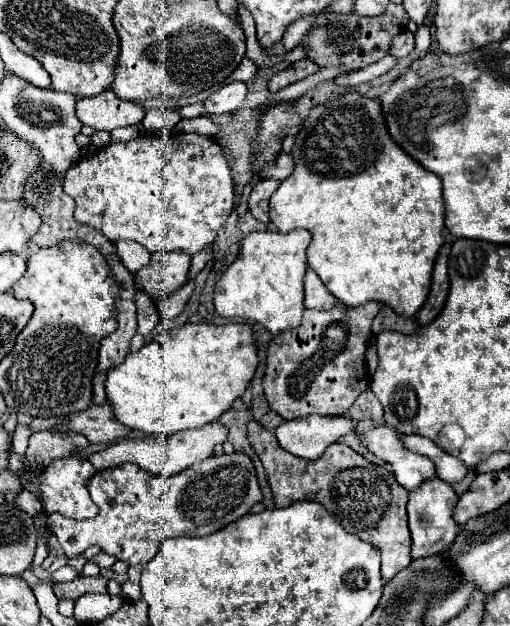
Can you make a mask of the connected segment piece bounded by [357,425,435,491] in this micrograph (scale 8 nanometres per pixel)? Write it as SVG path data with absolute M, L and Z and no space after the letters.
M387 425L369 429L369 431L357 431L357 439L375 457L387 461L393 467L395 479L407 491L413 491L425 479L435 475L435 465L431 463L431 459L427 459L419 453L413 453L413 451L407 451L399 433L395 433L395 429L391 429Z

